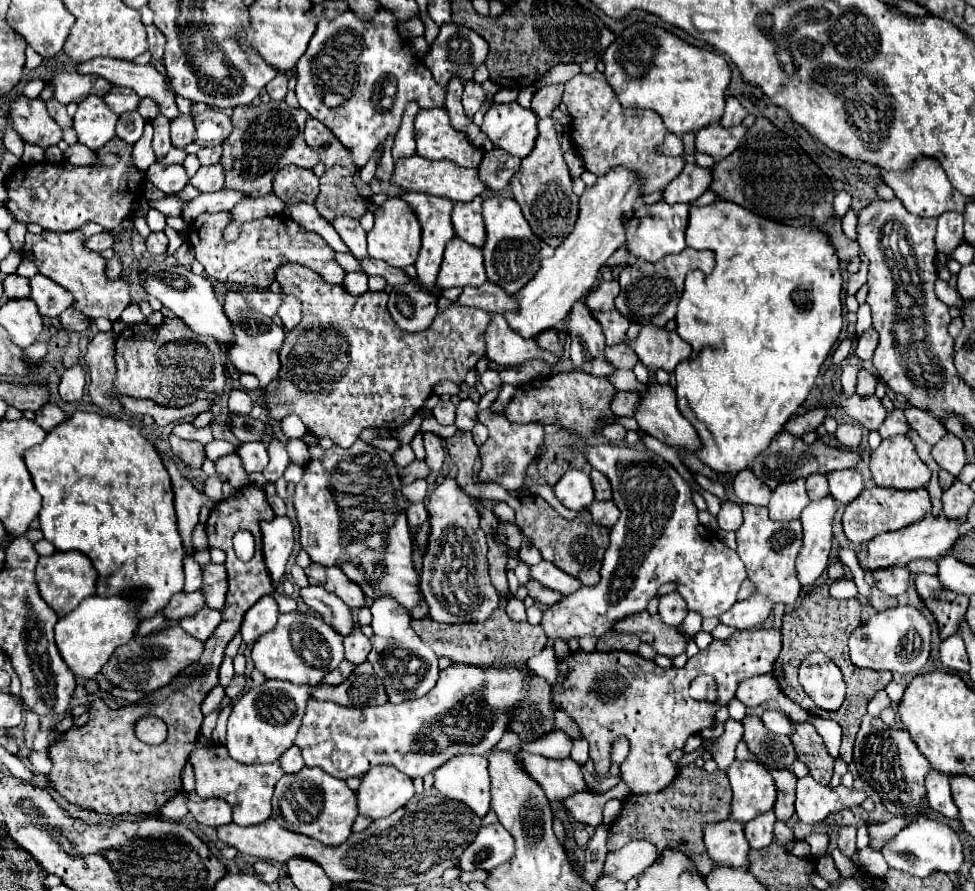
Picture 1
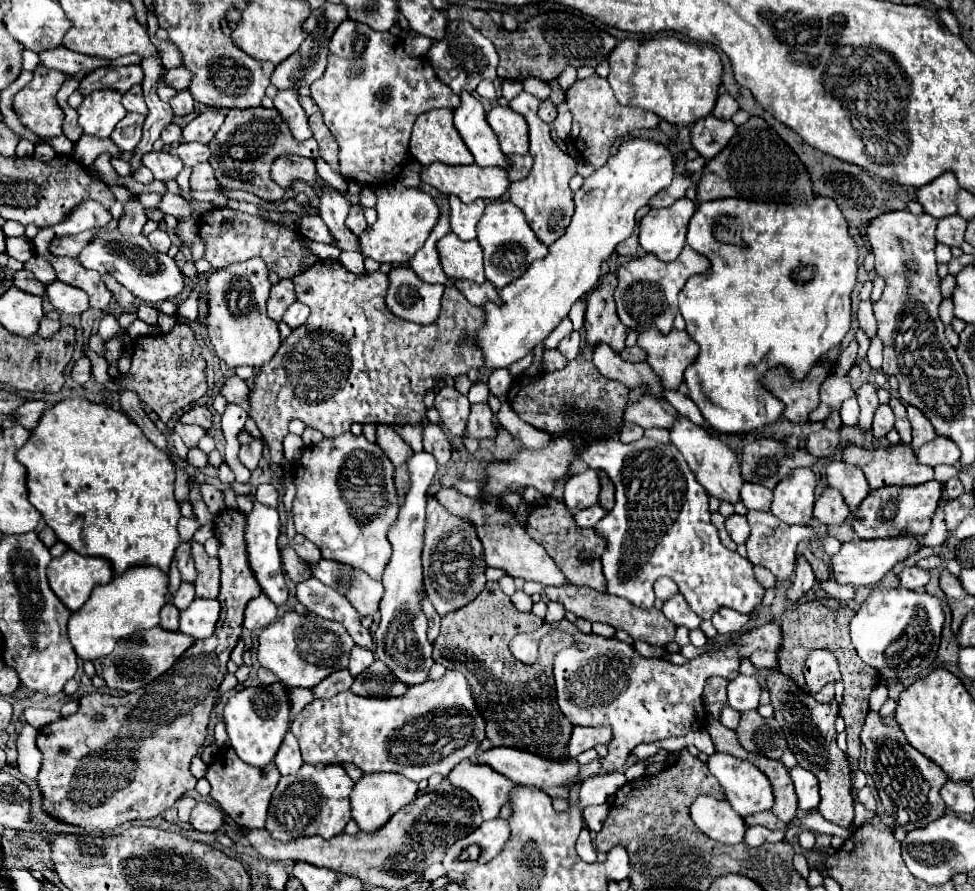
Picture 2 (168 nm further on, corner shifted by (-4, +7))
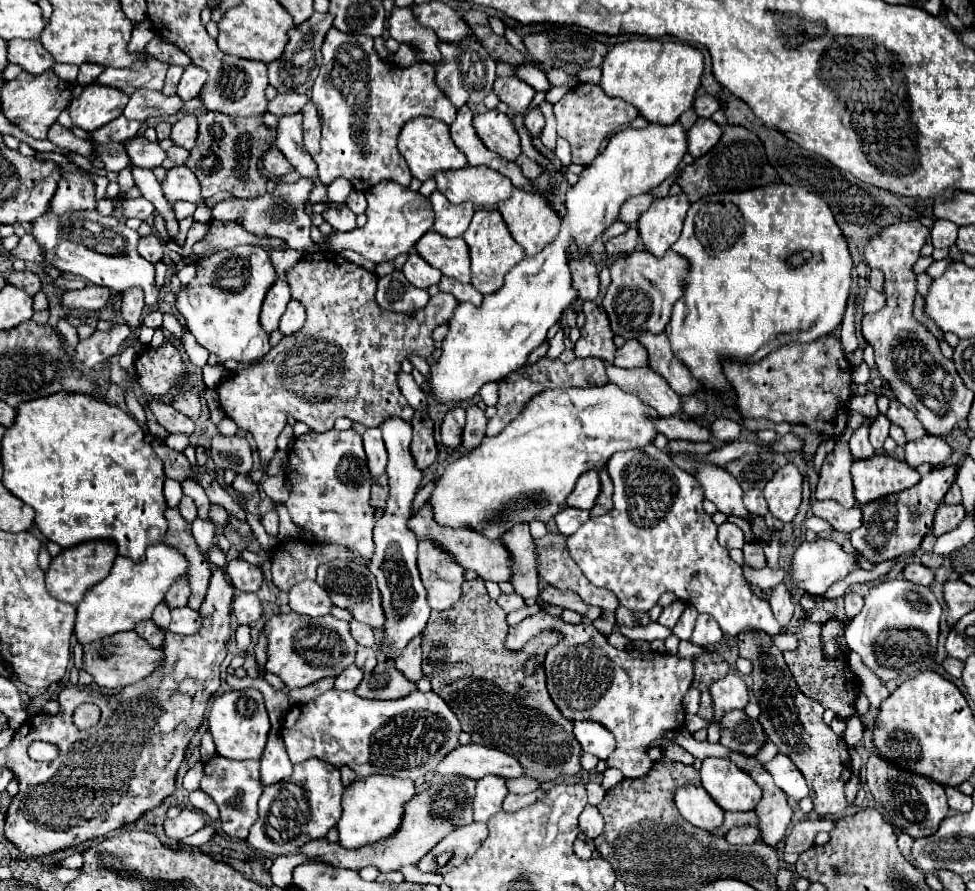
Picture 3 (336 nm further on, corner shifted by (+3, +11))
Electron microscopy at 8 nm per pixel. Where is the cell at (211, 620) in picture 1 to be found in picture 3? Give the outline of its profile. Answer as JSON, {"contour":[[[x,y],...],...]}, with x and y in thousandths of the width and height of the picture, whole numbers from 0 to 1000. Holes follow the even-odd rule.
{"contour":[[[187,680],[187,682],[178,682],[176,685],[176,698],[174,698],[174,709],[181,712],[199,712],[203,709],[203,705],[207,705],[207,689],[199,687],[199,682],[195,680]]]}

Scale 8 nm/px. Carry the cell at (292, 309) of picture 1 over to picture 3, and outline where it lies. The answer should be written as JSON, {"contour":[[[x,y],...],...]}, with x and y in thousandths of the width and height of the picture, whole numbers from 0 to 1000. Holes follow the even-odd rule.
{"contour":[[[297,337],[291,355],[287,357],[287,373],[291,377],[306,373],[312,364],[312,357],[314,357],[314,348],[310,346],[310,341],[306,341],[306,337]]]}

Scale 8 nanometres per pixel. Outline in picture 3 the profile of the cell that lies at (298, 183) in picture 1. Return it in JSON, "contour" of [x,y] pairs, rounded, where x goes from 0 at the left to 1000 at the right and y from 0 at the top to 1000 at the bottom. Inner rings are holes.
{"contour":[[[277,166],[277,168],[271,173],[269,184],[271,184],[271,189],[273,189],[277,195],[281,195],[281,198],[289,198],[289,195],[295,195],[295,193],[302,191],[302,186],[293,180],[293,175],[291,175],[285,166]]]}

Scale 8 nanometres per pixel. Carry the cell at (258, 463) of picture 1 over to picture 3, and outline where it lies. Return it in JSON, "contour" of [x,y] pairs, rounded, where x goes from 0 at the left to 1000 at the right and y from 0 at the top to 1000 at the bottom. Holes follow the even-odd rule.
{"contour":[[[228,487],[219,489],[215,496],[215,514],[219,516],[222,525],[236,525],[248,534],[254,534],[258,527],[258,505],[252,492],[232,492]]]}

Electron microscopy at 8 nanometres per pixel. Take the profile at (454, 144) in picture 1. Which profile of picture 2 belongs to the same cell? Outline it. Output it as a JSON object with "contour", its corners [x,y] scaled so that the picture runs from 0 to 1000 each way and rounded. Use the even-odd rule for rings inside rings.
{"contour":[[[456,121],[428,130],[419,168],[432,186],[440,186],[444,182],[461,186],[485,184],[485,175],[465,139],[465,126]]]}

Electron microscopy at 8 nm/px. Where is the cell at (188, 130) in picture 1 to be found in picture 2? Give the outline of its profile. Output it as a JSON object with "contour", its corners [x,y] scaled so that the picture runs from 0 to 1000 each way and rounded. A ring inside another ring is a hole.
{"contour":[[[184,101],[175,112],[173,112],[175,121],[179,128],[184,130],[190,130],[190,128],[196,128],[198,121],[200,121],[200,112],[198,108],[194,105],[194,101]]]}

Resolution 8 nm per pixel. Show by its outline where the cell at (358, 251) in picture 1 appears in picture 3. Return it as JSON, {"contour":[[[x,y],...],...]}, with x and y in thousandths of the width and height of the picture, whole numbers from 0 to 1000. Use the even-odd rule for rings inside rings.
{"contour":[[[338,231],[332,238],[332,247],[349,260],[357,260],[365,256],[365,240],[357,231]]]}

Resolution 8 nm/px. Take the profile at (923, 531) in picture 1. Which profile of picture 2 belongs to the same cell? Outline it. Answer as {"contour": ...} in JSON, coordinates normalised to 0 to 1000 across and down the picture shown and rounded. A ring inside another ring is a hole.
{"contour":[[[877,604],[873,608],[863,611],[863,617],[852,624],[852,644],[858,655],[869,655],[869,658],[895,658],[899,655],[908,642],[918,637],[920,631],[926,631],[930,624],[941,620],[943,606],[936,604],[899,604],[899,606],[883,606]]]}

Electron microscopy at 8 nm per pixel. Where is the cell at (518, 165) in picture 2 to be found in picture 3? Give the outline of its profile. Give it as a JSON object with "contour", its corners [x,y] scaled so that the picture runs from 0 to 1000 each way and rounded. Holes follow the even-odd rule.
{"contour":[[[533,173],[531,175],[531,180],[529,180],[529,184],[535,189],[535,193],[539,195],[539,200],[552,200],[554,195],[556,195],[556,189],[548,182],[548,180],[544,180],[544,177],[539,177],[537,173]]]}

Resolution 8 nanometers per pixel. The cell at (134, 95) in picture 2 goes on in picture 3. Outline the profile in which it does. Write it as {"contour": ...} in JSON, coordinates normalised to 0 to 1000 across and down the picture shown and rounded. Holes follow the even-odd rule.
{"contour":[[[142,101],[133,108],[131,119],[127,121],[127,130],[131,135],[142,135],[148,137],[156,130],[166,130],[166,128],[178,128],[187,121],[187,112],[183,108],[168,108],[164,103],[154,103],[154,101]]]}

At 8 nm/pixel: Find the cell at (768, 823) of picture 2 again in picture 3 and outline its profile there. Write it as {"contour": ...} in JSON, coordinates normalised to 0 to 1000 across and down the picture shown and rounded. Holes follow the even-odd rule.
{"contour":[[[771,909],[771,911],[745,911],[743,914],[743,925],[738,929],[738,934],[747,934],[749,929],[753,927],[759,927],[759,925],[769,925],[769,927],[777,927],[777,914]]]}

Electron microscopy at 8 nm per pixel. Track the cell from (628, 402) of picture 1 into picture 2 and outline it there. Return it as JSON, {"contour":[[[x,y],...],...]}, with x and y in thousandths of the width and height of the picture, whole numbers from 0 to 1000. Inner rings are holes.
{"contour":[[[657,447],[655,451],[647,451],[641,458],[641,474],[649,474],[657,478],[659,483],[666,480],[682,480],[688,483],[694,474],[696,462],[684,451],[684,449],[670,449],[670,447]]]}

